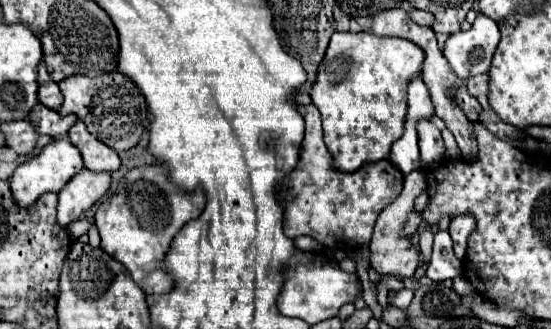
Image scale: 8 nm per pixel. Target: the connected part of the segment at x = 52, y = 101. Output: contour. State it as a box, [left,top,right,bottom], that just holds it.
[39,62,63,110]

